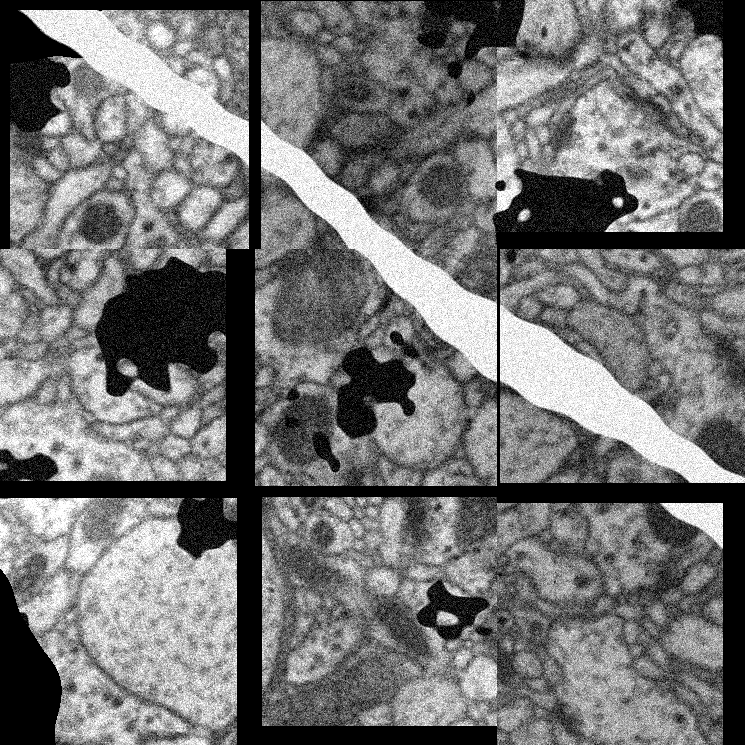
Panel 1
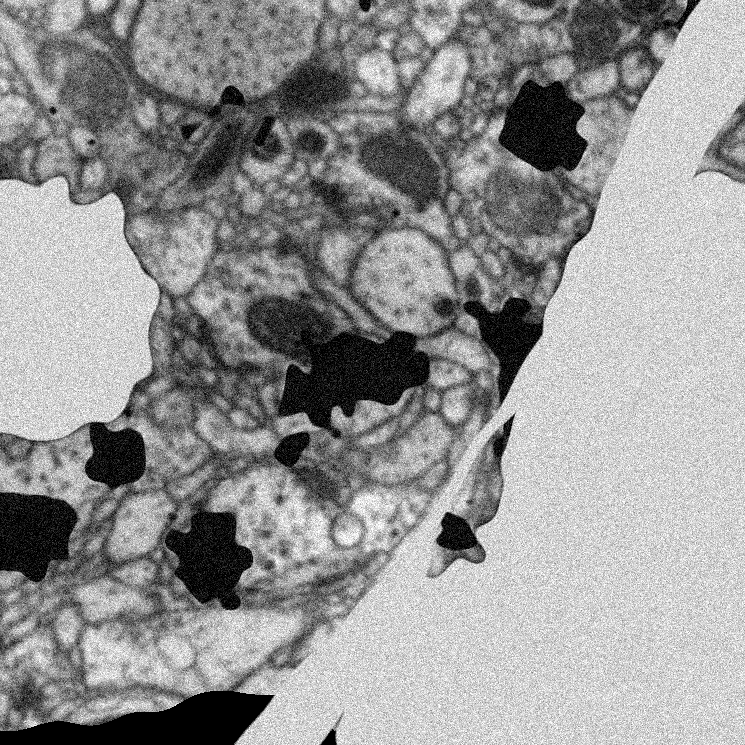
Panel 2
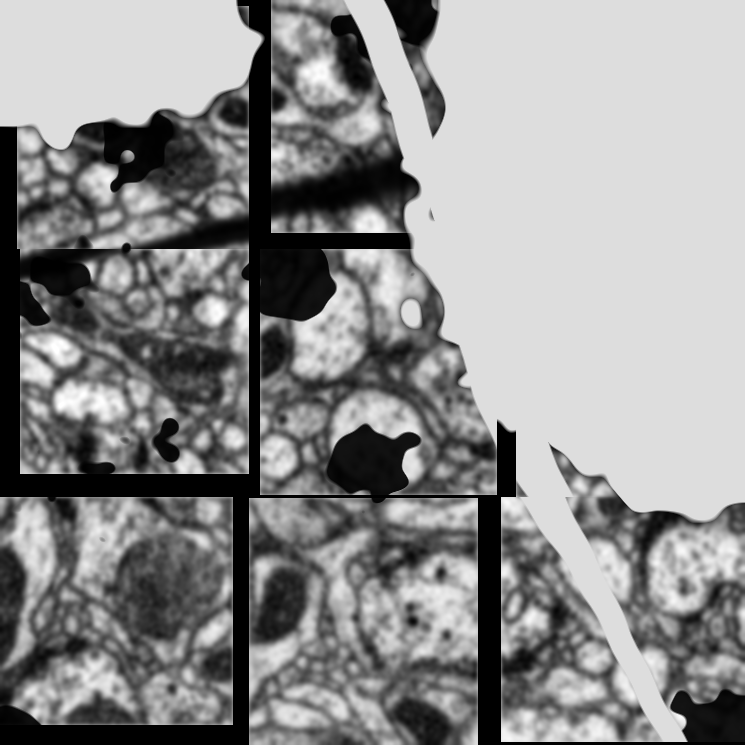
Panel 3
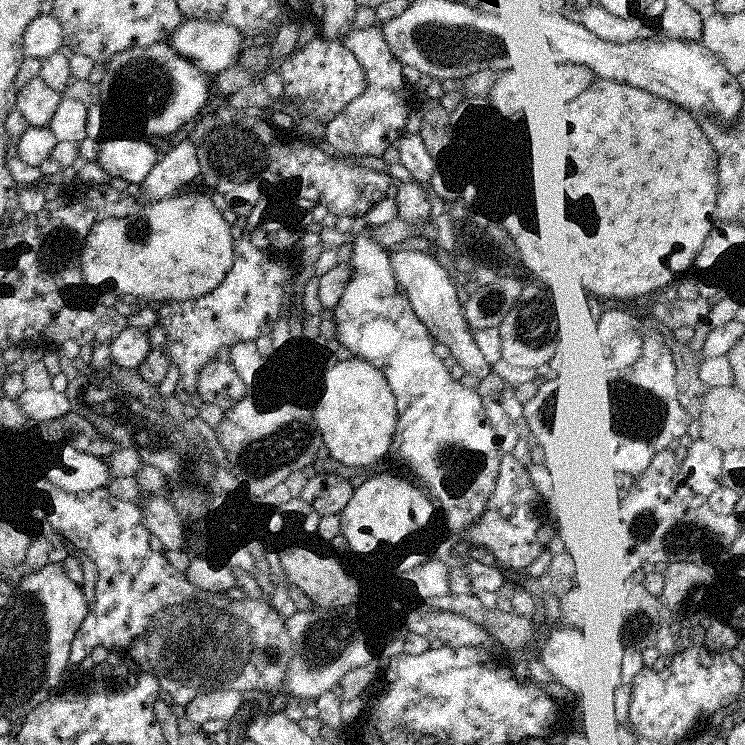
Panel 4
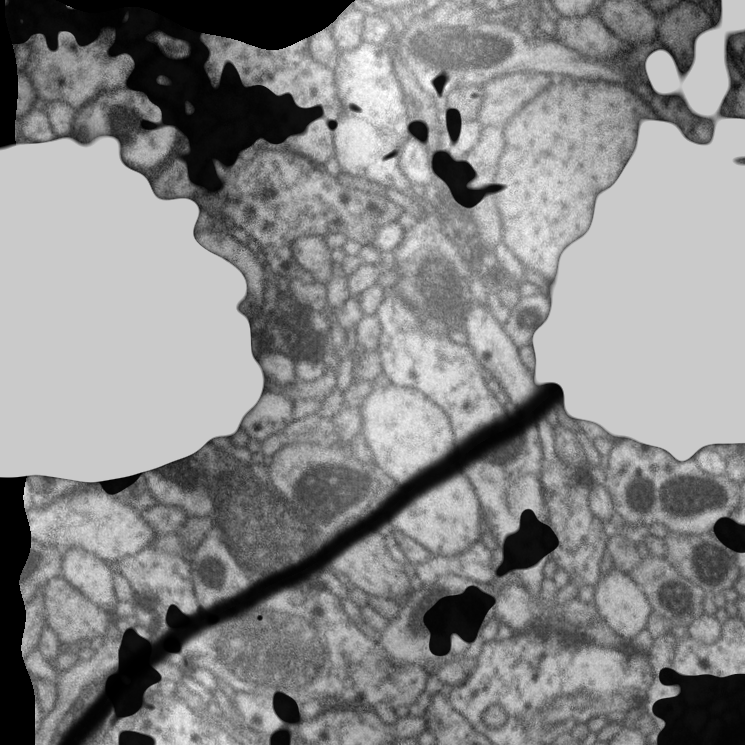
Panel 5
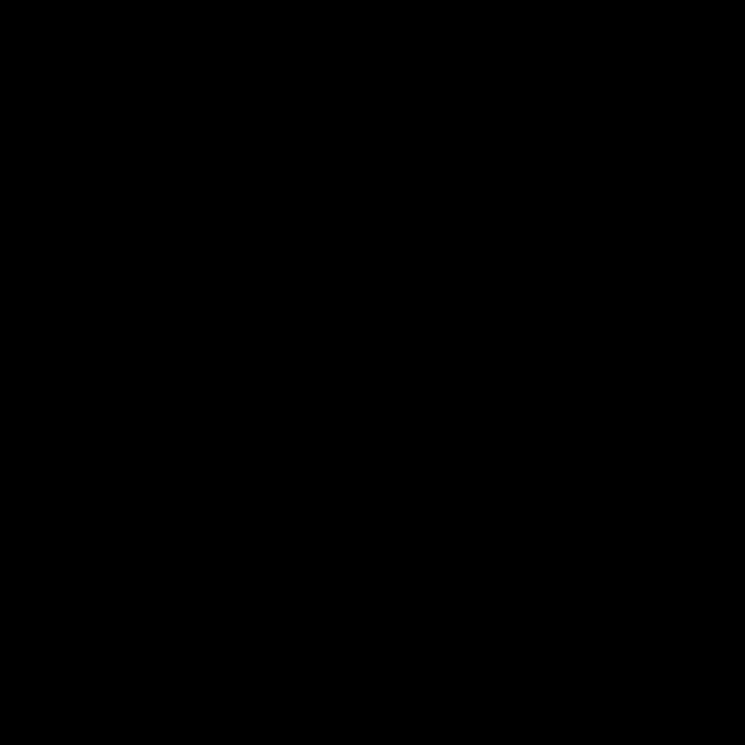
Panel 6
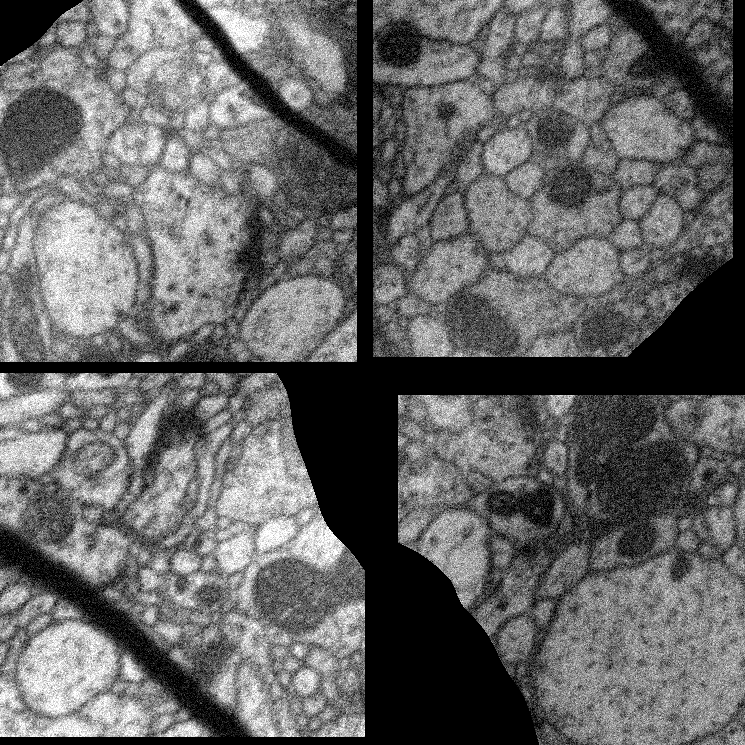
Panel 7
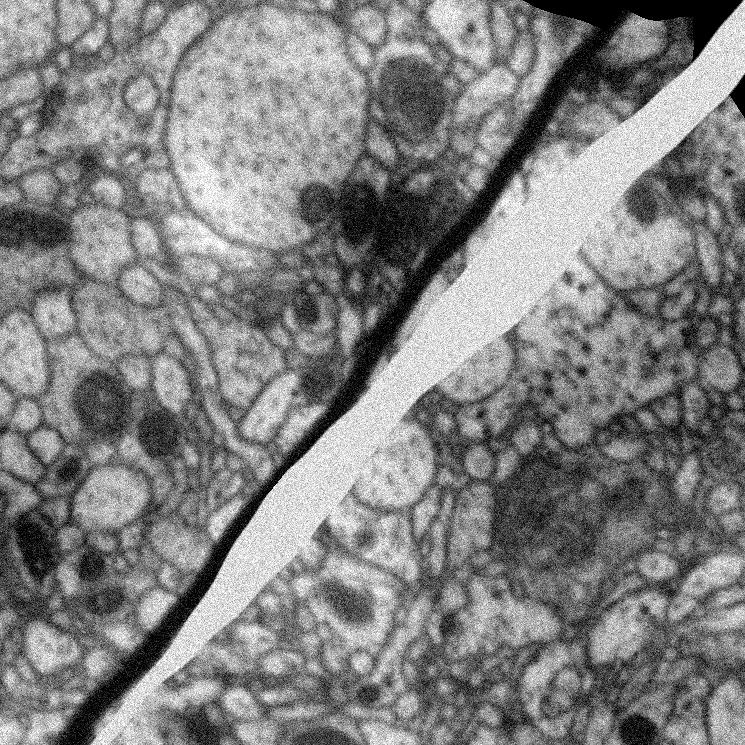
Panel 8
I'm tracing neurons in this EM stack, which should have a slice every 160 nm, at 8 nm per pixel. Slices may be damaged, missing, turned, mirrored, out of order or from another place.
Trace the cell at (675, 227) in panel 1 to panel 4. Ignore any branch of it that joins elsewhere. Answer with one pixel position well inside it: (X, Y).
(222, 706)

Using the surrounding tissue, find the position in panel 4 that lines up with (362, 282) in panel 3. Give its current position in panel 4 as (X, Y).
(403, 389)

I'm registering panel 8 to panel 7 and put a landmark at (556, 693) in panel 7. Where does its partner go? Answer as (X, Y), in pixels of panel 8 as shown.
(281, 21)

